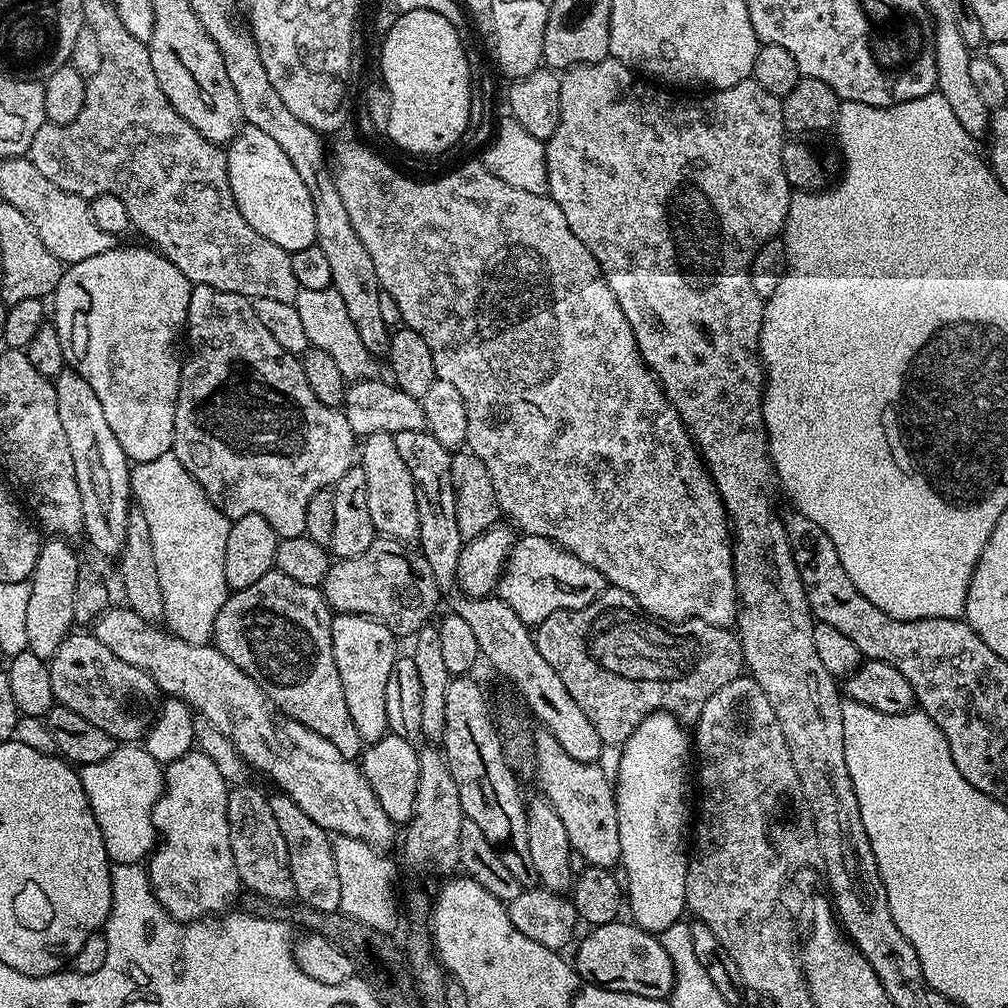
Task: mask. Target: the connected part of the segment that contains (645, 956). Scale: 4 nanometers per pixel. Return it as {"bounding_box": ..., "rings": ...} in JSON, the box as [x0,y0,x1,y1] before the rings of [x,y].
{"bounding_box":[574,919,675,1000],"rings":[[[623,919],[611,920],[609,924],[598,924],[587,929],[588,933],[584,937],[579,937],[576,948],[576,960],[574,967],[576,973],[586,982],[597,984],[603,988],[609,988],[615,992],[625,992],[626,994],[638,994],[642,998],[654,998],[655,1000],[668,1000],[675,986],[674,964],[670,960],[670,955],[663,948],[660,940],[653,935],[639,928],[634,922],[623,924]]]}

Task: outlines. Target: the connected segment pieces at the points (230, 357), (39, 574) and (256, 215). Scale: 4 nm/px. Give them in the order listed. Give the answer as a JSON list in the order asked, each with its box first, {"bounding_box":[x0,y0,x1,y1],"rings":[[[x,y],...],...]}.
[{"bounding_box":[172,284,358,538],"rings":[[[198,284],[198,285],[195,285],[195,287],[193,287],[193,290],[192,290],[192,293],[191,293],[191,294],[190,294],[190,306],[189,306],[189,307],[188,307],[188,322],[187,322],[187,325],[186,325],[186,344],[187,344],[187,340],[188,340],[188,356],[187,356],[187,352],[186,352],[186,359],[185,359],[185,360],[184,360],[184,361],[183,361],[183,363],[181,363],[181,365],[180,365],[180,385],[179,385],[179,386],[178,386],[178,402],[177,402],[177,403],[176,403],[176,409],[175,409],[175,410],[174,410],[174,442],[173,442],[173,443],[172,443],[172,452],[173,452],[173,453],[174,453],[174,454],[175,454],[175,455],[176,455],[176,457],[177,457],[177,458],[178,458],[178,462],[182,462],[182,466],[186,466],[186,470],[187,470],[187,471],[188,471],[188,472],[189,472],[189,473],[190,473],[190,475],[191,475],[191,476],[193,476],[193,477],[194,477],[194,479],[196,479],[196,481],[197,481],[197,482],[198,482],[198,486],[202,486],[202,490],[203,490],[203,491],[204,491],[204,493],[205,493],[205,494],[207,494],[207,495],[208,495],[208,497],[209,497],[209,498],[210,498],[210,502],[214,502],[214,506],[218,506],[218,510],[222,510],[222,514],[223,514],[223,515],[224,515],[224,516],[226,516],[226,517],[228,517],[228,519],[229,519],[229,520],[231,520],[231,521],[233,521],[233,520],[237,520],[237,519],[238,519],[238,518],[242,518],[242,517],[243,517],[243,516],[245,516],[245,515],[246,515],[246,514],[262,514],[262,518],[266,518],[266,522],[270,522],[270,526],[271,526],[271,527],[272,527],[272,529],[273,529],[273,530],[275,530],[275,532],[276,532],[276,535],[277,535],[277,537],[280,537],[280,538],[294,538],[294,537],[295,537],[295,536],[302,536],[302,535],[304,535],[304,531],[305,531],[305,530],[306,530],[306,505],[307,505],[307,504],[309,504],[309,503],[310,503],[310,498],[314,498],[314,494],[318,494],[318,490],[322,490],[322,489],[323,489],[323,488],[332,488],[332,487],[333,487],[333,486],[334,486],[334,485],[336,485],[336,483],[337,483],[337,482],[339,482],[339,480],[340,480],[340,479],[341,479],[341,478],[342,478],[342,474],[346,474],[346,470],[350,470],[350,469],[351,469],[351,468],[352,468],[352,467],[354,467],[354,457],[355,457],[355,456],[356,456],[356,455],[357,455],[357,452],[358,452],[358,438],[357,438],[357,436],[356,436],[356,435],[355,435],[355,434],[354,434],[354,430],[350,430],[350,422],[349,422],[349,421],[348,421],[348,419],[346,419],[346,417],[344,417],[344,414],[343,414],[343,411],[341,411],[341,409],[340,409],[340,408],[331,408],[331,407],[330,407],[330,406],[326,406],[326,405],[325,405],[325,404],[323,404],[323,403],[322,403],[322,402],[318,402],[318,398],[314,398],[314,390],[310,390],[310,382],[306,382],[306,374],[305,374],[305,373],[304,373],[304,365],[303,365],[303,363],[302,363],[302,360],[301,360],[301,357],[300,357],[300,356],[295,356],[295,355],[294,355],[294,354],[290,354],[290,353],[289,353],[289,352],[287,352],[287,351],[286,351],[286,350],[282,350],[282,346],[278,346],[278,341],[277,341],[277,340],[276,340],[276,339],[274,339],[274,338],[273,338],[273,337],[272,337],[272,335],[271,335],[271,334],[269,334],[269,332],[267,332],[267,330],[266,330],[266,326],[262,326],[262,322],[258,322],[258,318],[254,318],[254,306],[253,306],[253,305],[252,305],[252,300],[251,300],[251,299],[249,299],[249,297],[247,297],[247,296],[243,296],[243,295],[242,295],[242,294],[230,294],[230,293],[229,293],[229,292],[227,292],[227,291],[226,291],[226,290],[214,290],[214,286],[202,286],[202,285],[201,285],[201,284]]]},{"bounding_box":[23,538,82,660],"rings":[[[48,538],[40,545],[38,562],[30,577],[30,603],[26,606],[26,626],[23,643],[27,651],[38,654],[38,658],[51,660],[52,655],[62,646],[62,642],[73,631],[74,589],[78,583],[78,570],[82,560],[76,557],[69,541],[64,538]]]},{"bounding_box":[227,126,316,254],"rings":[[[251,126],[241,127],[236,137],[227,145],[228,177],[230,190],[234,194],[234,202],[238,202],[238,210],[242,210],[242,218],[262,234],[262,238],[270,238],[274,246],[282,246],[290,254],[298,250],[306,250],[306,246],[315,244],[316,227],[314,226],[314,202],[310,198],[310,190],[306,190],[306,182],[302,182],[302,174],[294,170],[294,162],[286,158],[282,146],[266,134],[266,130],[258,130]]]}]

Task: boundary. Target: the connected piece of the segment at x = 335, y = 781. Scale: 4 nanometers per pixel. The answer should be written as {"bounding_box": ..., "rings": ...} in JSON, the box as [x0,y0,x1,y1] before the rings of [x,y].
{"bounding_box":[90,606,397,850],"rings":[[[127,606],[108,607],[96,619],[96,623],[91,625],[90,632],[98,638],[98,642],[102,642],[102,646],[106,646],[106,650],[118,654],[122,662],[130,662],[130,666],[138,666],[138,670],[146,670],[146,674],[154,678],[161,693],[183,700],[196,716],[206,718],[214,726],[218,726],[218,730],[222,730],[222,734],[233,743],[247,765],[255,771],[257,768],[258,771],[265,772],[274,783],[280,784],[279,791],[294,798],[294,802],[302,806],[302,811],[314,818],[314,822],[318,822],[318,826],[322,826],[329,834],[365,840],[381,850],[387,849],[387,844],[395,836],[397,839],[397,825],[393,824],[386,810],[378,806],[378,798],[374,798],[374,790],[370,788],[370,782],[366,782],[359,763],[344,756],[342,750],[338,750],[334,742],[322,738],[322,734],[314,734],[314,730],[302,726],[302,722],[291,720],[256,685],[254,678],[238,670],[238,666],[234,666],[234,662],[230,662],[230,658],[226,658],[226,654],[219,652],[211,643],[187,644]]]}

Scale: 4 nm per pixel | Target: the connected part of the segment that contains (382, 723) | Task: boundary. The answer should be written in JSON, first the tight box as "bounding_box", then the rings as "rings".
{"bounding_box":[346,616,398,745],"rings":[[[368,616],[354,618],[354,674],[352,674],[352,692],[346,706],[350,709],[350,718],[358,726],[358,734],[365,745],[389,735],[388,715],[386,714],[386,682],[390,682],[390,670],[398,655],[397,637],[382,622]]]}

